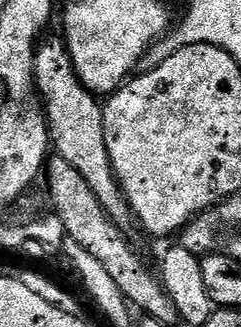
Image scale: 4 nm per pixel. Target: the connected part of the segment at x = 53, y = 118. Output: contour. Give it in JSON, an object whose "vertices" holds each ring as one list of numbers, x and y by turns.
{"vertices":[[52,33,41,40,36,49,34,73,36,92,48,118,48,131,54,142,55,156,78,167,82,179,86,179,90,191,98,195,98,203,102,203,112,222,122,230,131,230,131,225,134,225,132,208,119,179,116,178,116,171,110,161,110,151,106,149,103,104,98,100,97,94,91,93,81,83,63,36]]}

